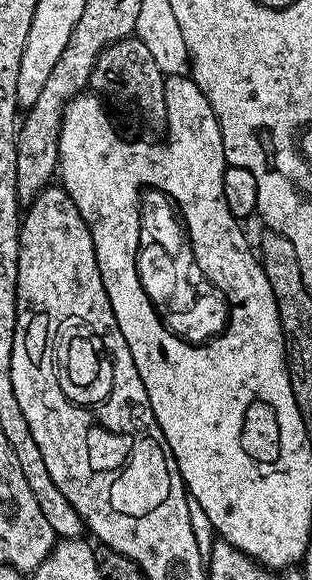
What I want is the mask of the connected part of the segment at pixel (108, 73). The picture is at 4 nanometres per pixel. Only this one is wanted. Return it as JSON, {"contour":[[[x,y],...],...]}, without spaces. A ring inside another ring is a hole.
{"contour":[[[136,35],[111,43],[99,54],[88,88],[106,98],[114,97],[115,100],[130,105],[151,128],[161,130],[166,128],[169,120],[167,76],[155,63],[155,58],[147,44]]]}

